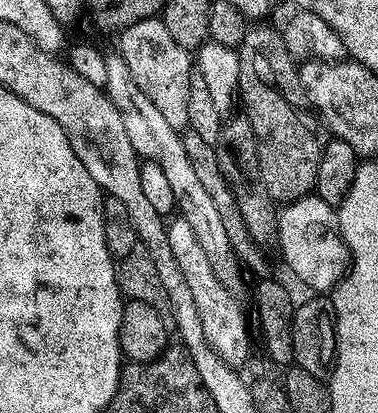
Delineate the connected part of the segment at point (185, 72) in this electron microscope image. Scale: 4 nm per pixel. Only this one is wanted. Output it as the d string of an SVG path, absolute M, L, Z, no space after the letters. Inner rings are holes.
M161 17L140 20L140 24L132 24L132 28L117 35L117 53L121 54L124 64L128 64L128 72L132 72L132 80L140 84L140 92L156 104L156 109L168 120L174 130L185 131L190 125L188 120L188 84L192 69L192 54L176 44L164 28Z

